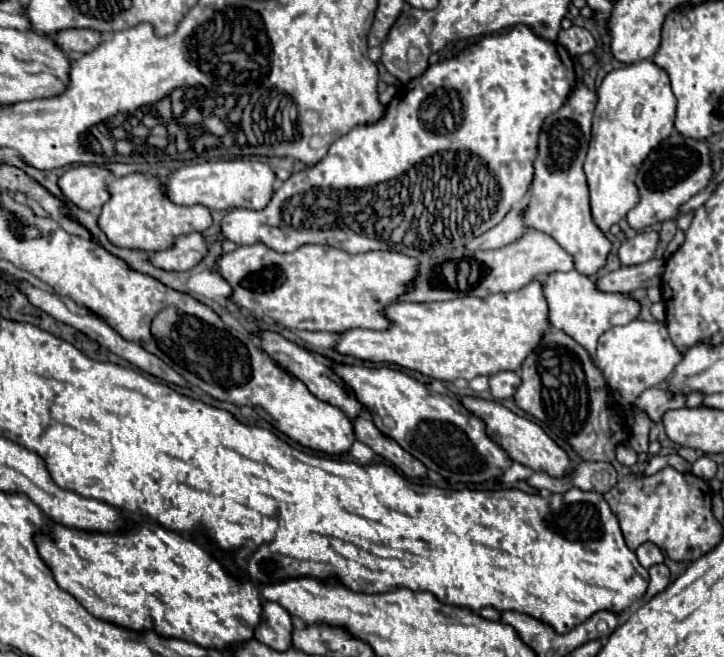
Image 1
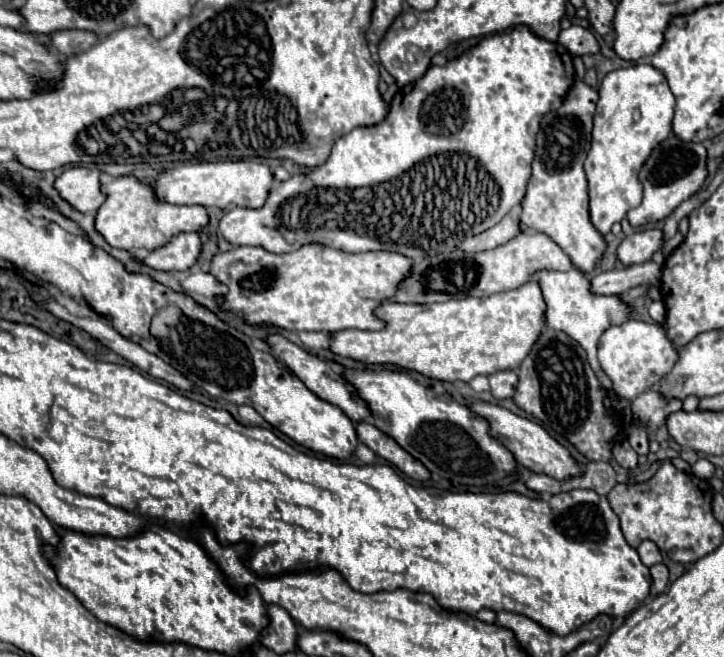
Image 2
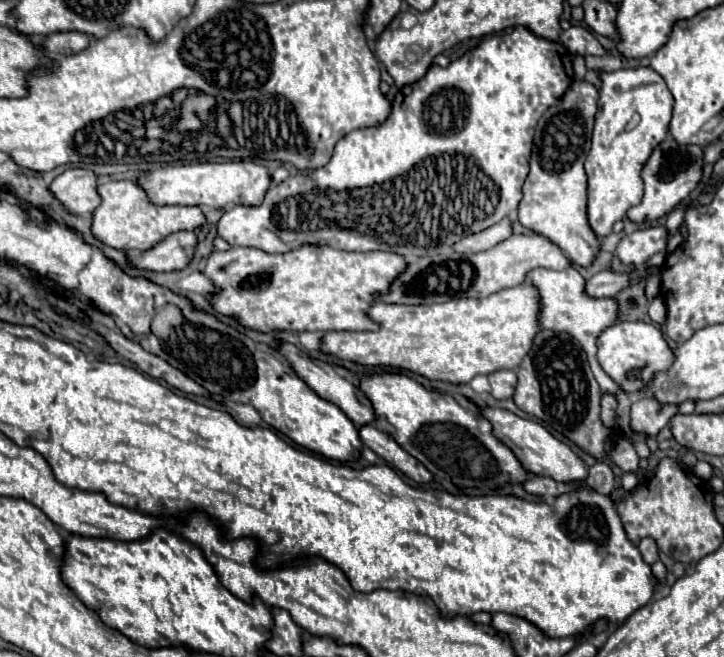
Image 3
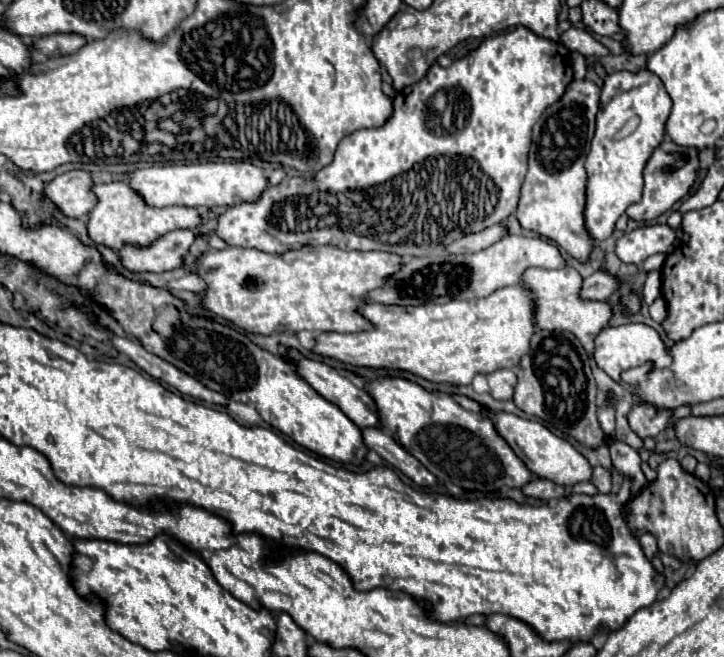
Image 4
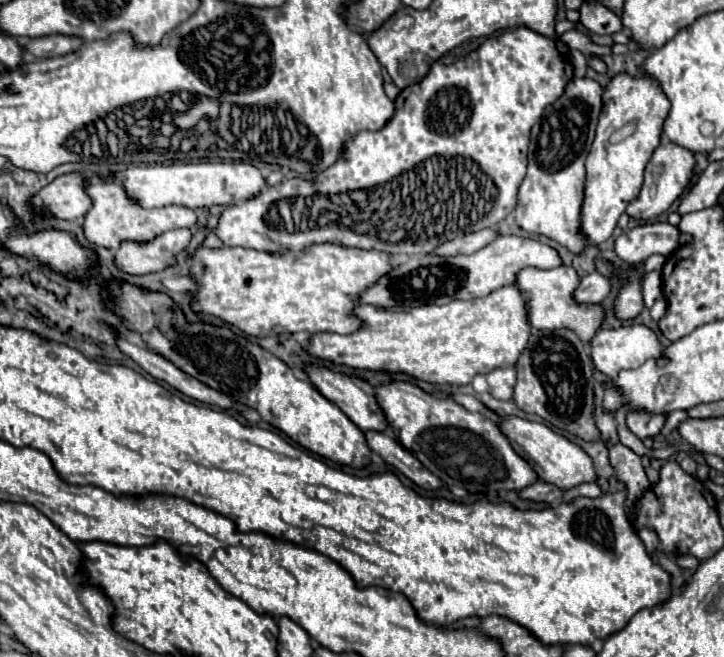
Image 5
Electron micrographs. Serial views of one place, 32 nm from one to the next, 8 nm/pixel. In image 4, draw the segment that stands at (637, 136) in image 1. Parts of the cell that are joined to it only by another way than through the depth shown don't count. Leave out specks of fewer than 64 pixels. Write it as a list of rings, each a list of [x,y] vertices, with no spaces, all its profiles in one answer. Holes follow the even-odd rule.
[[[642,68],[638,72],[620,70],[604,76],[600,94],[600,112],[596,116],[596,132],[592,148],[586,158],[588,186],[586,186],[586,228],[594,240],[606,240],[614,232],[616,220],[630,204],[640,202],[642,196],[642,170],[652,156],[654,148],[664,140],[666,120],[672,110],[672,100],[662,80]],[[636,118],[634,130],[624,132],[628,122]]]

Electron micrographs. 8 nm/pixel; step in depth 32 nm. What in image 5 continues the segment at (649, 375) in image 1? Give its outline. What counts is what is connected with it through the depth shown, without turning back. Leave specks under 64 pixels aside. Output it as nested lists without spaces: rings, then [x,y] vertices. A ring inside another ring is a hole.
[[[630,324],[630,326],[620,326],[620,328],[602,328],[592,338],[590,356],[592,356],[594,368],[612,378],[612,376],[618,376],[620,370],[638,368],[648,358],[660,360],[660,352],[662,352],[662,344],[660,344],[660,340],[658,340],[654,330],[650,330],[644,324]]]

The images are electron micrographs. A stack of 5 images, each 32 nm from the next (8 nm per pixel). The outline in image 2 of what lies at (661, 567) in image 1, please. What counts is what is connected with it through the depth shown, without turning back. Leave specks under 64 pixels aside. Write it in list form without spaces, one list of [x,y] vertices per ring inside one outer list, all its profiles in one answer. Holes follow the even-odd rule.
[[[654,564],[650,568],[650,576],[652,576],[652,588],[650,588],[650,598],[662,594],[668,586],[668,568],[664,564]]]

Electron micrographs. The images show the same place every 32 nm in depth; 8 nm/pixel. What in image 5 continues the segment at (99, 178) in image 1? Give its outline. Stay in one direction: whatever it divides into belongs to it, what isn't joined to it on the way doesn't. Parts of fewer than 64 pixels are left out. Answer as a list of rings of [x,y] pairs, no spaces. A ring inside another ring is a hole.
[[[80,172],[62,174],[32,198],[32,206],[40,212],[50,212],[56,218],[80,222],[88,208],[92,208],[92,198],[84,188],[86,178]]]

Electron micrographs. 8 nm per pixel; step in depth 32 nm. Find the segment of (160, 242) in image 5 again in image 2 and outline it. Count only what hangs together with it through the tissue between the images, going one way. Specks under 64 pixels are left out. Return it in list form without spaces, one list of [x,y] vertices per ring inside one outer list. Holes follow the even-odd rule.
[[[198,232],[178,234],[166,246],[152,250],[146,256],[146,264],[154,270],[188,270],[194,266],[202,250]]]

